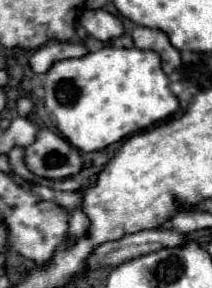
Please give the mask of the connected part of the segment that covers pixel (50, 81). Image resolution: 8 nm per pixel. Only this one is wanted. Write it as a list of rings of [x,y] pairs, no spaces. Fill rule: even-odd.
[[[105,46],[77,60],[59,60],[49,68],[45,74],[45,108],[57,118],[57,128],[75,148],[81,152],[95,152],[169,119],[178,111],[179,100],[169,90],[169,78],[161,70],[157,52]]]

